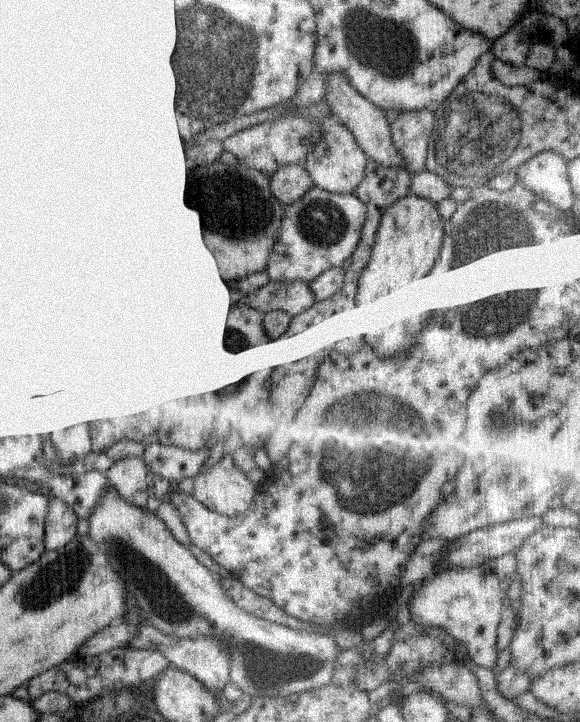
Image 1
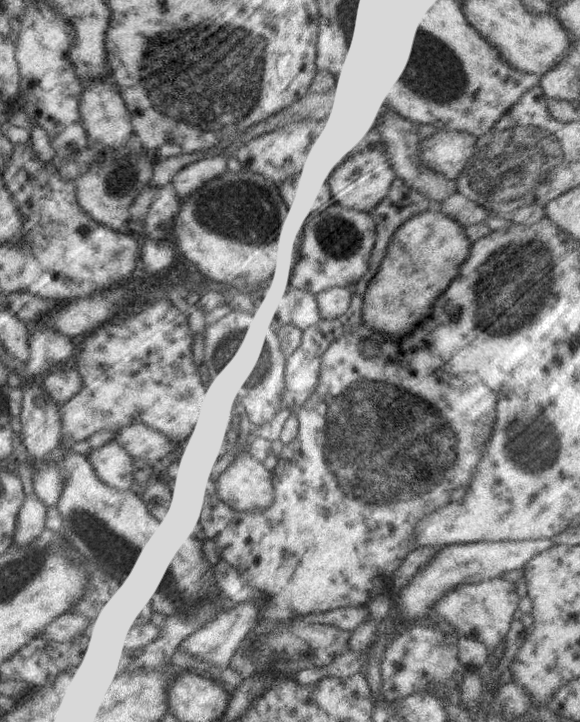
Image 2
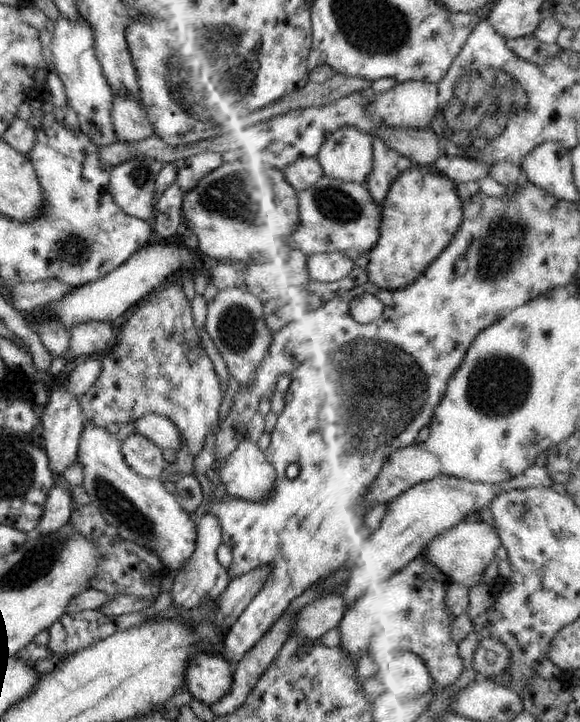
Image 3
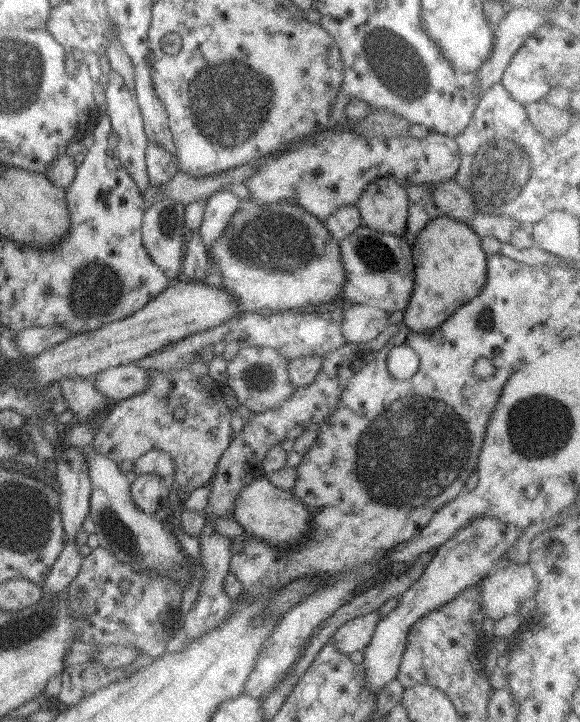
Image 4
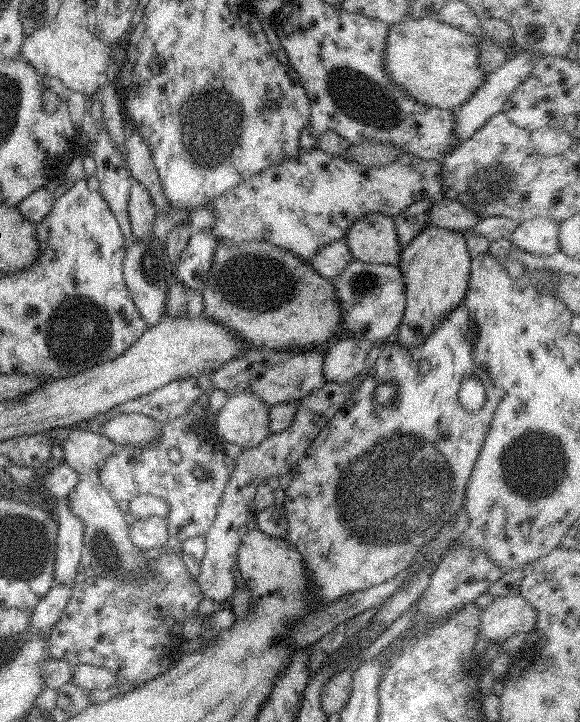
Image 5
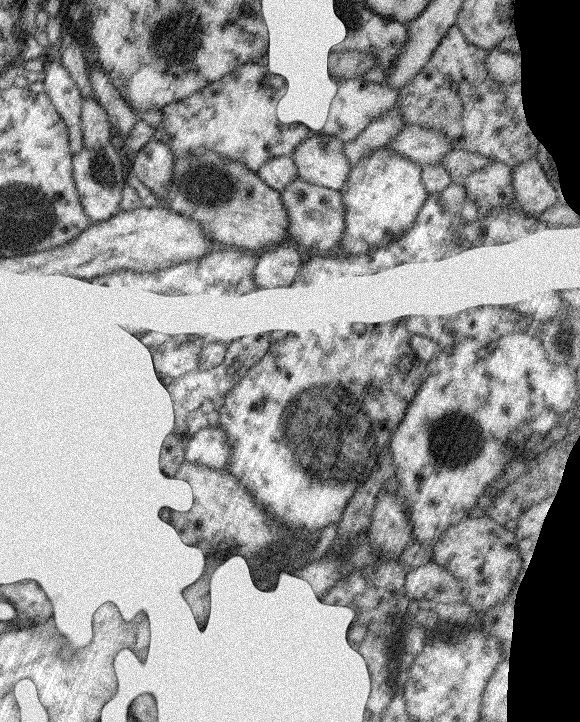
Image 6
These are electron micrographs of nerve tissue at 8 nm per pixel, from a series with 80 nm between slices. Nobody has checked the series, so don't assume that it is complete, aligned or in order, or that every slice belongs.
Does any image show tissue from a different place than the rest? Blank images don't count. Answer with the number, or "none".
none

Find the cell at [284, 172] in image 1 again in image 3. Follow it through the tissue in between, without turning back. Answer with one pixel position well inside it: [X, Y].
[303, 173]

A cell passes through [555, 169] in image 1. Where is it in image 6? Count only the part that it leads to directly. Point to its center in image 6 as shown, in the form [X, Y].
[491, 188]

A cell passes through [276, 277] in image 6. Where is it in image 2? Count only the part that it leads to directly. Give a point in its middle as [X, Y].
[334, 302]

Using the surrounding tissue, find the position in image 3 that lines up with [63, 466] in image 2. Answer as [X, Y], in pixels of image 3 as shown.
[90, 447]

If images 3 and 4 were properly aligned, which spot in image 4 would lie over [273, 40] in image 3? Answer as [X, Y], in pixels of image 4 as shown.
[296, 68]

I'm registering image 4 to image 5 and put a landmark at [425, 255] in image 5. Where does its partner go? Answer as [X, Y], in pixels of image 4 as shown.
[439, 242]

